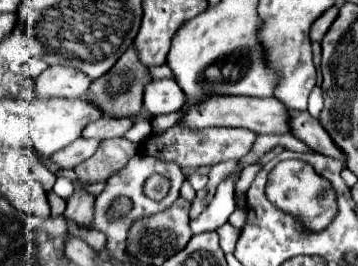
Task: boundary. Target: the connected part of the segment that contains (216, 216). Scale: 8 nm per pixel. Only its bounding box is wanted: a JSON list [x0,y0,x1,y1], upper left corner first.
[191,174,239,234]

